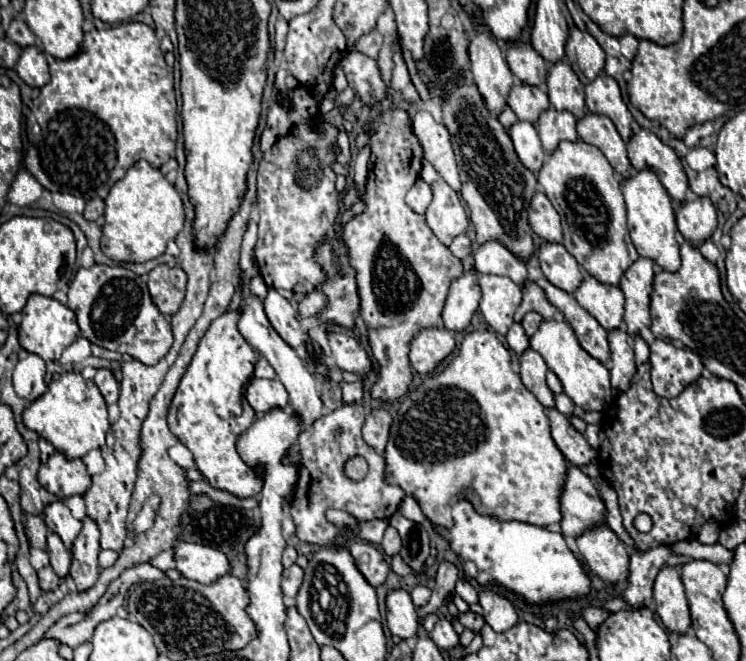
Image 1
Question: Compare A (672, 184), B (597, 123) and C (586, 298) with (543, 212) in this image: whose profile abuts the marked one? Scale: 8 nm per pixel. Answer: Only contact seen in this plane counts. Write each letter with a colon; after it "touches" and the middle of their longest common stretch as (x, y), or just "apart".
A: apart
B: apart
C: apart

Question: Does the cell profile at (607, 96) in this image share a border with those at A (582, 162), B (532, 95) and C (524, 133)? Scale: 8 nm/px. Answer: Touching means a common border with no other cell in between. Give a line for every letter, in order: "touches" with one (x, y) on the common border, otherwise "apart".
A: apart
B: apart
C: apart

